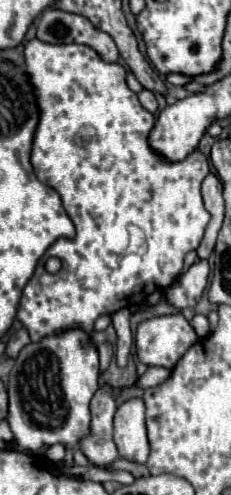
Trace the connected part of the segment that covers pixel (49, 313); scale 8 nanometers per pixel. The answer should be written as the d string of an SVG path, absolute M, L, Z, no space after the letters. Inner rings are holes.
M36 38L26 44L24 56L26 56L26 72L30 74L30 80L34 84L34 92L36 92L36 98L38 98L38 108L42 110L40 122L38 122L38 128L36 128L36 136L34 136L34 144L32 144L32 166L34 166L36 178L42 184L54 188L60 194L62 204L64 204L64 210L68 212L70 220L76 226L76 238L72 238L72 240L60 238L60 240L56 240L46 250L46 254L38 262L38 268L36 268L30 284L26 284L26 288L22 292L22 298L20 298L20 306L18 306L18 316L16 318L28 330L30 340L32 342L40 342L42 338L58 336L58 334L64 334L66 330L74 330L74 328L80 328L80 330L84 330L84 332L90 334L92 328L94 328L94 320L98 316L102 316L102 314L114 314L120 308L128 308L130 302L132 302L132 306L140 306L154 290L166 288L180 274L180 270L184 266L184 256L190 250L196 250L198 248L198 244L200 244L200 240L204 236L204 228L206 228L206 224L210 220L210 214L206 212L204 202L202 202L202 196L200 196L200 184L202 184L204 176L210 172L210 166L208 166L206 156L200 150L194 150L182 162L168 162L164 156L160 156L158 152L154 152L150 148L148 134L154 128L152 114L146 108L142 108L142 104L138 102L138 94L128 88L128 84L126 84L126 70L120 64L108 64L108 62L104 62L92 48L82 46L82 44L46 44L46 42L40 42ZM130 224L134 224L140 230L144 230L144 234L146 234L146 252L144 254L138 254L138 256L120 256L128 248L128 232L126 232L126 228ZM52 256L60 258L60 262L62 262L62 268L56 274L48 274L46 268L44 268L44 262L48 258L52 258Z

